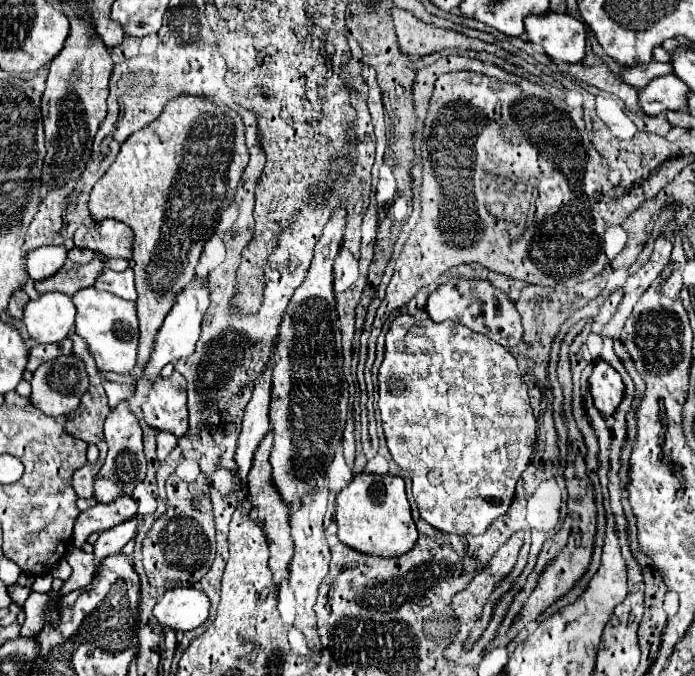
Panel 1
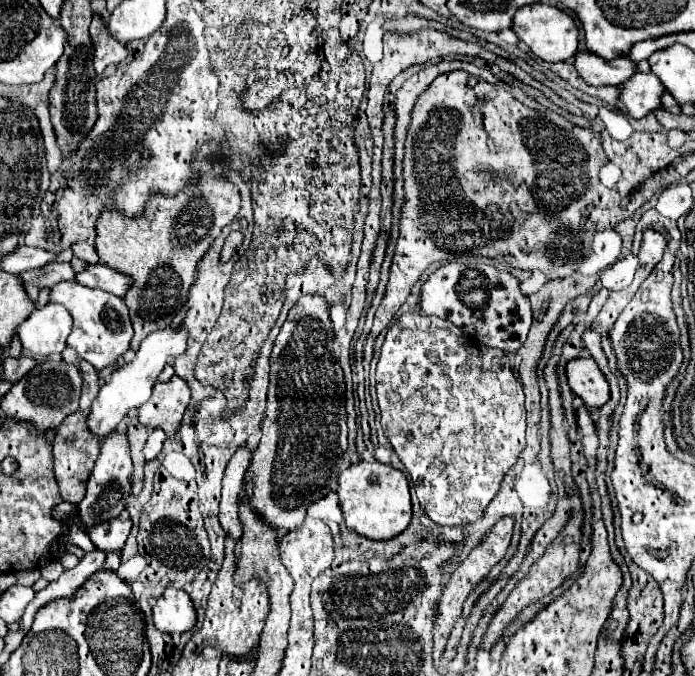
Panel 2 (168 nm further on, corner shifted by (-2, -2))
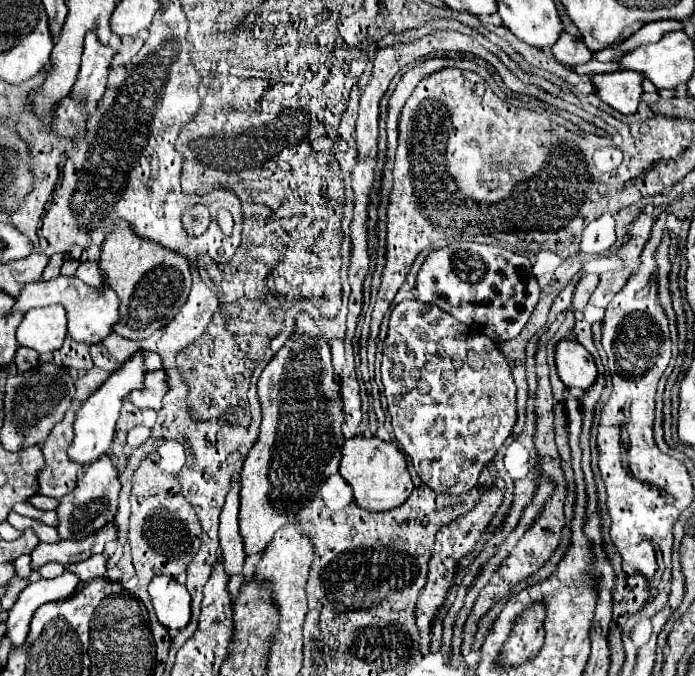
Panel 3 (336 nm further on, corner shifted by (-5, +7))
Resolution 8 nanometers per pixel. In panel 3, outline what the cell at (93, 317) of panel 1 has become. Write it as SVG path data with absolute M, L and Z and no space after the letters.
M55 277L49 281L35 281L33 285L25 285L25 289L21 289L21 295L17 297L13 309L27 313L29 309L35 307L43 307L45 305L45 297L51 299L53 303L59 303L65 307L67 311L67 327L69 327L69 337L87 345L99 343L103 337L107 337L113 329L113 325L119 319L119 299L113 293L113 289L103 287L103 289L93 289L89 285L85 285L83 281L79 281L77 277Z

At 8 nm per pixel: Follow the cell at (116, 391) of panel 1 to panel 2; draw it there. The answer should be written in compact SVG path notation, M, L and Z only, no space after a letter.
M168 326L164 330L156 330L154 334L150 334L148 338L144 338L144 342L140 344L140 350L136 352L136 358L126 364L126 366L120 366L112 378L100 388L100 394L98 398L94 400L92 404L92 412L88 416L88 428L94 432L94 434L108 434L112 432L118 422L132 410L132 408L138 408L142 406L150 394L152 394L152 388L156 384L156 378L158 374L164 370L166 362L172 360L172 358L178 358L186 352L188 348L188 334L186 334L186 328L184 326Z

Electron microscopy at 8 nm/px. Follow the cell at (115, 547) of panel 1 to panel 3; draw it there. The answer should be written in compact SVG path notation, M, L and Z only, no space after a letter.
M65 571L61 577L55 579L39 579L31 585L27 585L15 605L9 611L9 617L5 621L5 633L3 637L7 637L11 641L11 647L17 649L25 643L27 633L29 633L29 621L33 617L33 613L37 611L37 607L41 607L43 603L49 601L63 601L67 597L73 595L75 587L79 585L79 577Z

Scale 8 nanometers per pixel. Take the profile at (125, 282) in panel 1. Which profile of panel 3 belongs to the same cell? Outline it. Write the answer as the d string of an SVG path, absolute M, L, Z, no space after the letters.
M81 263L79 269L75 271L75 277L79 277L83 283L91 287L101 287L103 285L103 275L97 263Z

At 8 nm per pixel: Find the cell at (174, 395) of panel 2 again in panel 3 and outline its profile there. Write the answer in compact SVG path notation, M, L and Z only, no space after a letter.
M157 369L157 371L147 371L145 373L145 381L143 381L143 389L135 389L133 393L129 393L129 401L143 409L161 409L161 399L167 393L167 383L165 383L165 371Z

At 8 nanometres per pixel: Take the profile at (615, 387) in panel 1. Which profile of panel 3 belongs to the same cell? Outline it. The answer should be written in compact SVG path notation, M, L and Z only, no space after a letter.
M561 339L555 347L555 367L565 387L589 389L597 377L591 353L575 339Z

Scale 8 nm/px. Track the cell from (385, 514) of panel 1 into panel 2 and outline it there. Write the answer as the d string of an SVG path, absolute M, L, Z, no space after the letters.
M358 462L352 464L338 476L338 496L340 508L350 532L362 534L370 540L396 538L408 528L412 520L412 502L408 492L408 480L400 470L380 462Z

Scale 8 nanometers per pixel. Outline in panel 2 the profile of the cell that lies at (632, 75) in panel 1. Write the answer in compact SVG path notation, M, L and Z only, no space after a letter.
M578 52L574 56L574 66L584 82L592 86L622 86L622 82L632 78L632 74L636 72L636 62L630 58L604 60L590 52Z

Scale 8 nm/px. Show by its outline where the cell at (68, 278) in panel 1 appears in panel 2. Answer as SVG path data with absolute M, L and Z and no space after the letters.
M50 262L44 268L24 272L20 278L24 282L28 296L36 302L40 288L52 288L54 284L58 284L62 280L74 280L76 272L72 270L72 266L68 262Z

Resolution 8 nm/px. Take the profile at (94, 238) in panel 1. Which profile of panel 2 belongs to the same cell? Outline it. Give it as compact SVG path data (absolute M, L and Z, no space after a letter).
M74 242L72 250L74 250L74 256L78 256L80 260L84 260L88 264L96 264L98 262L98 254L96 254L94 246L90 246L88 242Z

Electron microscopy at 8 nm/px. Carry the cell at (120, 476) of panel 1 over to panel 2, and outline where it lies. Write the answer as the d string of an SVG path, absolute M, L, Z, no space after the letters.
M114 430L114 434L108 434L102 440L100 456L98 456L94 470L86 482L86 488L88 488L86 496L78 504L78 516L86 526L116 518L126 508L126 500L132 494L132 470L134 470L134 466L132 466L132 458L130 458L128 434Z

